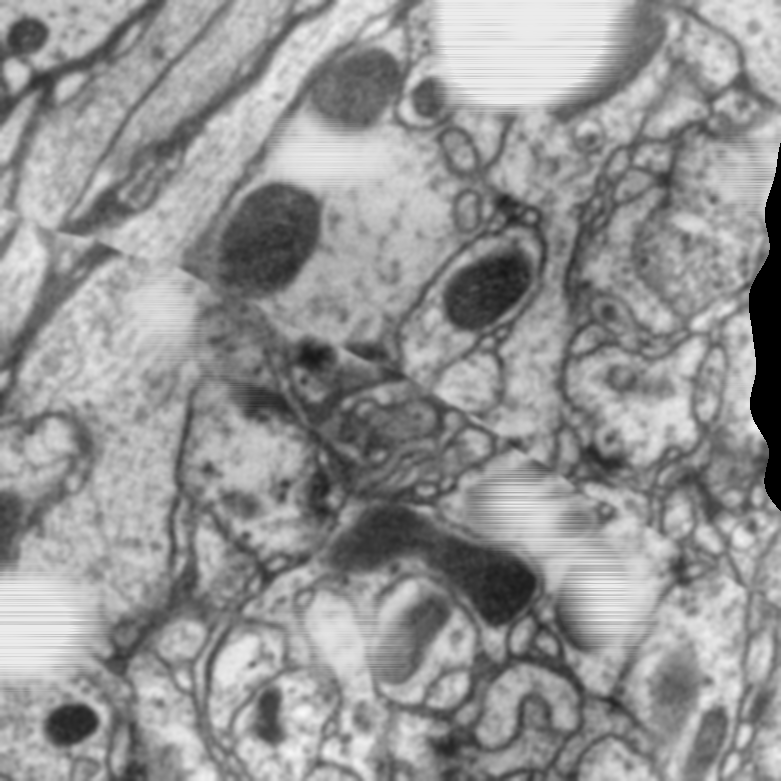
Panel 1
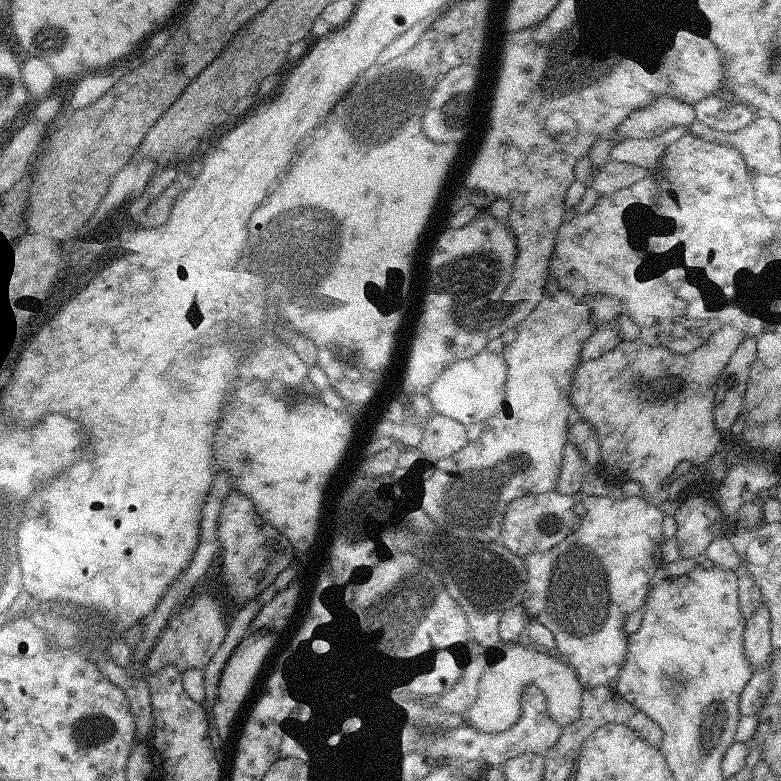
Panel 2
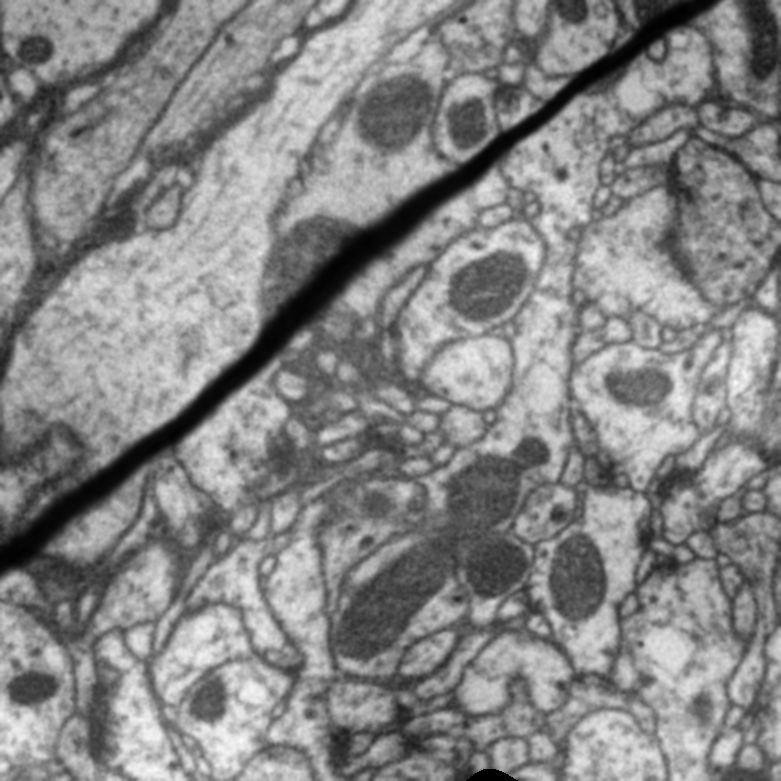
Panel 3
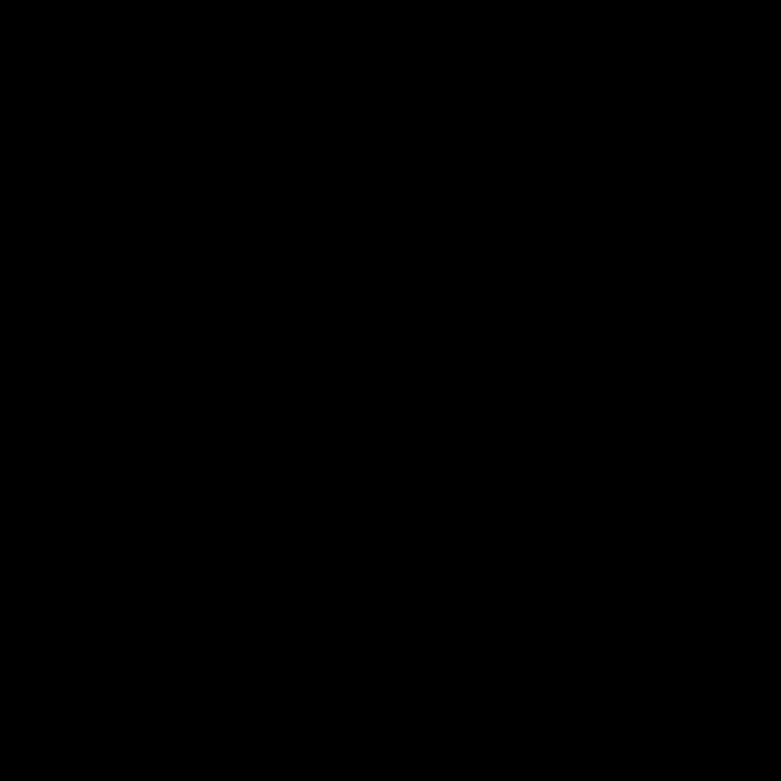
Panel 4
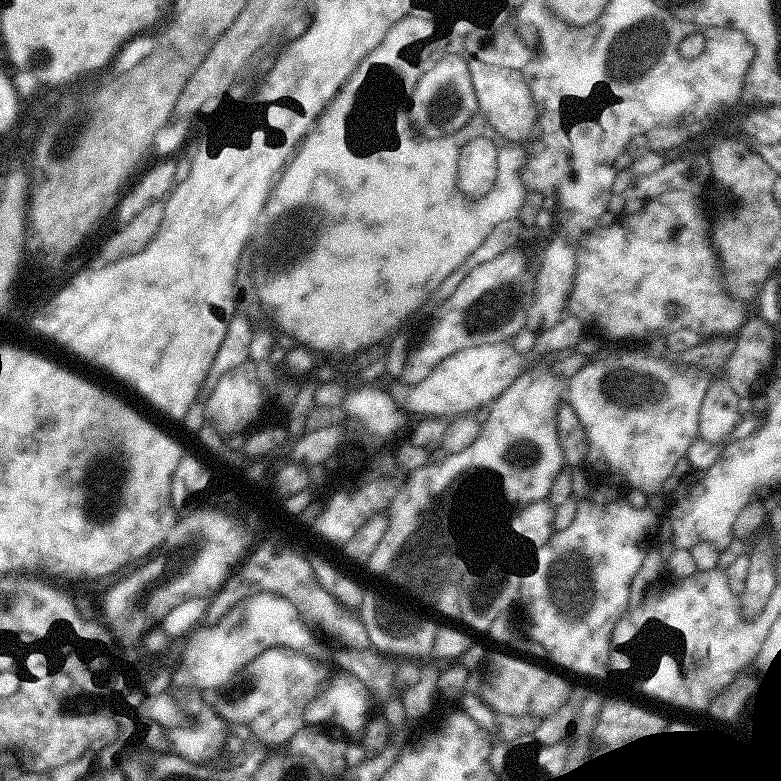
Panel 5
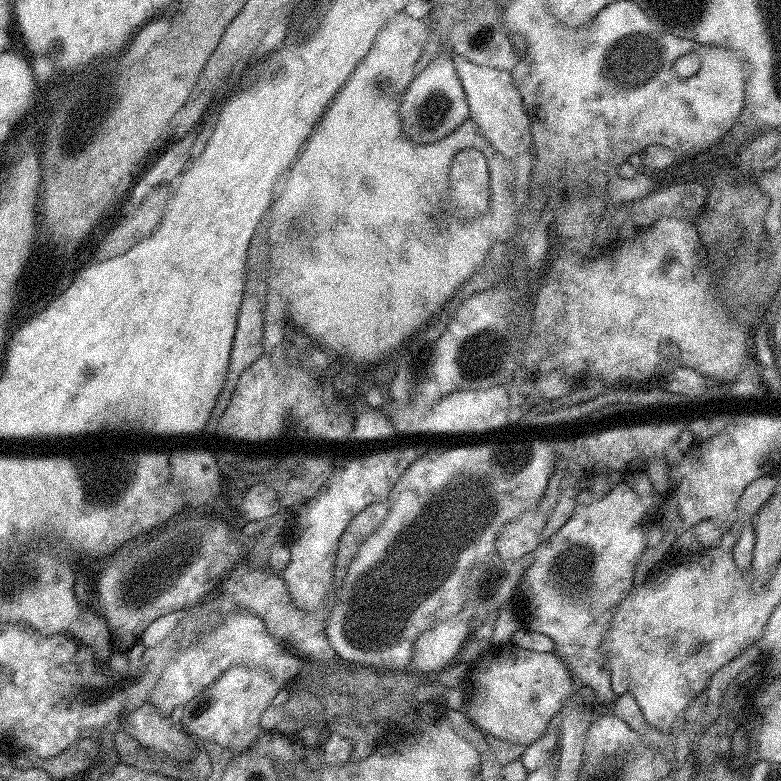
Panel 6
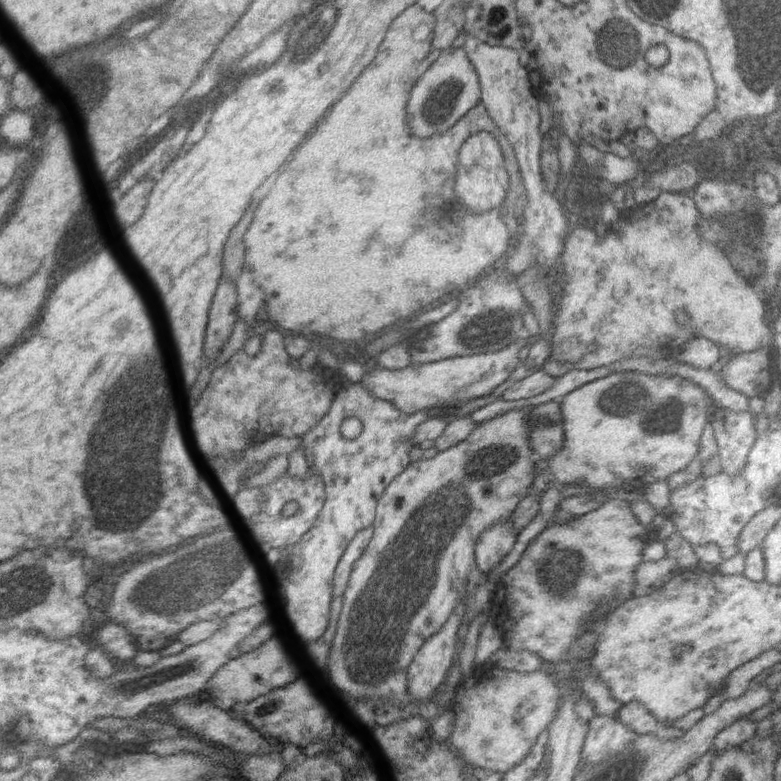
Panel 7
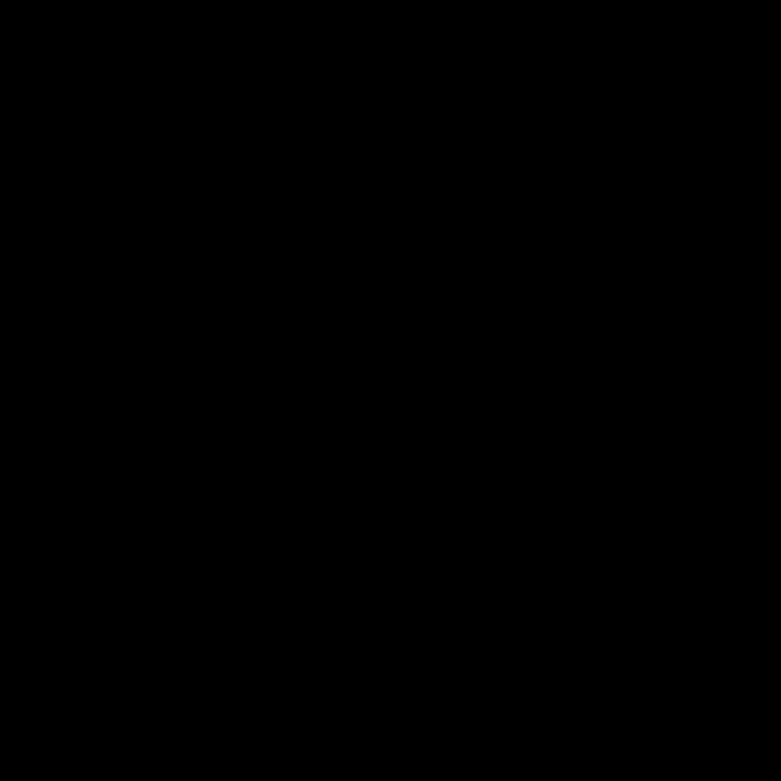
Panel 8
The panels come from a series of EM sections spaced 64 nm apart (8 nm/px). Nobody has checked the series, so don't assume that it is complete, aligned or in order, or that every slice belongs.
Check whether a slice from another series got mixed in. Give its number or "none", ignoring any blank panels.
none

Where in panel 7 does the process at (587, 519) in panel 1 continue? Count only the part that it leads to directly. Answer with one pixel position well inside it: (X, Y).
(496, 542)

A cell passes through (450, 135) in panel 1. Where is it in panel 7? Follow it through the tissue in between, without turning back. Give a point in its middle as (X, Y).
(483, 180)

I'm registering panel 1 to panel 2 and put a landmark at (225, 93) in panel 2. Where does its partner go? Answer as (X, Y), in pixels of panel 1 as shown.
(205, 73)

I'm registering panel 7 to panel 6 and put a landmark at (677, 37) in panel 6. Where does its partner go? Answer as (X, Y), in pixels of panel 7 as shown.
(652, 24)

